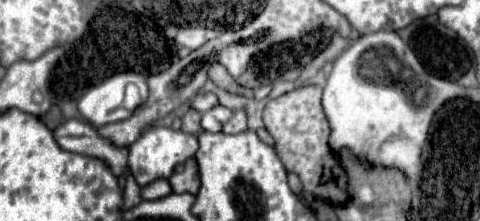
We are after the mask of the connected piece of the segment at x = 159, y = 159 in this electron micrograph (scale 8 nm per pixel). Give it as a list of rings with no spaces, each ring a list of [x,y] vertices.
[[[153,126],[145,130],[131,146],[129,146],[129,172],[133,174],[135,182],[143,188],[155,180],[167,180],[177,164],[185,164],[197,152],[197,136],[185,134],[181,130]]]

